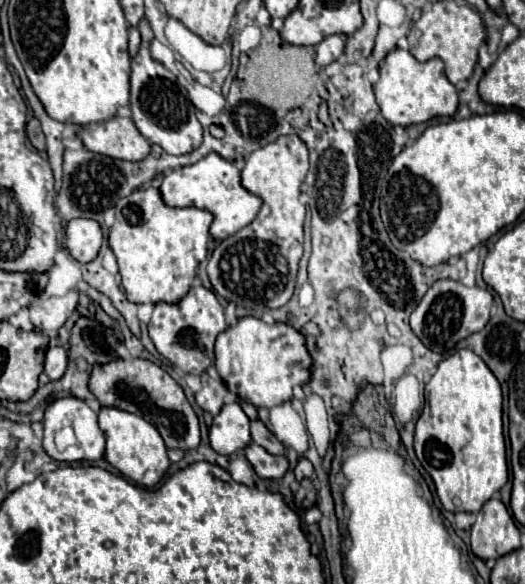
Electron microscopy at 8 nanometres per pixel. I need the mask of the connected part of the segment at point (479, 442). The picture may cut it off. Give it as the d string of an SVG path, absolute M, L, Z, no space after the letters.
M462 348L438 364L436 374L425 386L424 396L424 408L416 420L416 432L414 432L416 456L424 466L424 470L432 476L436 484L436 494L448 512L456 512L454 510L454 502L456 502L458 510L478 514L482 504L488 502L508 480L506 444L502 434L500 384L480 356L476 356L468 348Z

